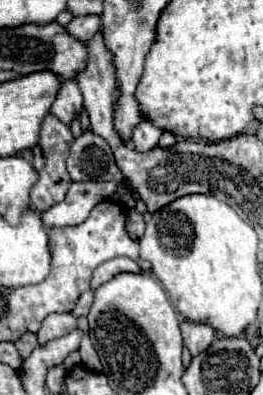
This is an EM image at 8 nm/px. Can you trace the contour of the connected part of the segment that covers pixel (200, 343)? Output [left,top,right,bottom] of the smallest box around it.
[181,320,217,356]

